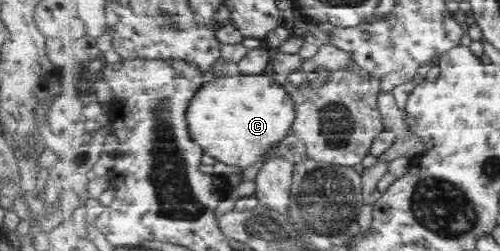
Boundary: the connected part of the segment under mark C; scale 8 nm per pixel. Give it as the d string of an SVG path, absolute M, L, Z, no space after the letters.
M272 73L258 76L209 78L186 112L194 142L206 155L241 170L266 163L266 154L284 138L291 139L297 109L285 86L273 80Z

